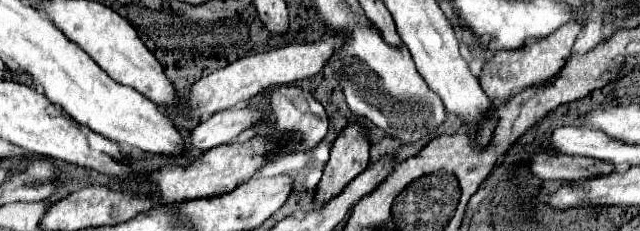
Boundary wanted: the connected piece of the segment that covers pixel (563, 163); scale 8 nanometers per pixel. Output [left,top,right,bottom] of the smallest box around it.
[528,153,614,181]

